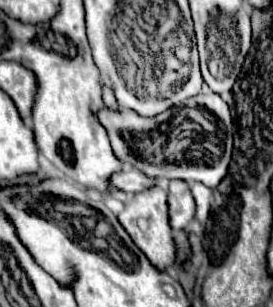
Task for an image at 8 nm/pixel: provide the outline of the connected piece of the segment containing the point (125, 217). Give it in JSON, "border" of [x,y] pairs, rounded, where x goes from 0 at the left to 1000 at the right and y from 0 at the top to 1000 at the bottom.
{"border":[[[560,606],[531,625],[495,632],[495,645],[473,664],[458,664],[451,691],[429,710],[443,736],[465,749],[465,762],[480,769],[480,782],[502,795],[502,808],[553,847],[553,860],[568,860],[568,873],[604,879],[612,866],[641,860],[648,808],[641,808],[641,782],[634,782],[619,704],[612,704],[612,632],[590,606]]]}

